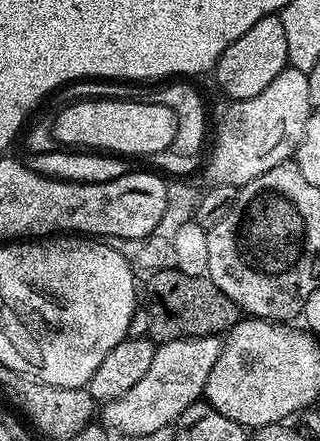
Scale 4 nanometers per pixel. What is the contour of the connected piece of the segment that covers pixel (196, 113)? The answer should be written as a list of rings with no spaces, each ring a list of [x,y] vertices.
[[[106,79],[104,81],[85,81],[80,84],[81,99],[122,99],[123,101],[135,101],[136,103],[158,103],[167,105],[171,113],[175,113],[177,118],[177,128],[175,129],[175,141],[171,148],[172,154],[182,155],[189,159],[192,155],[197,155],[201,151],[201,146],[206,146],[207,136],[211,131],[209,119],[205,116],[205,99],[192,87],[189,81],[165,81],[165,82],[145,82],[145,81],[122,81],[120,79]]]

